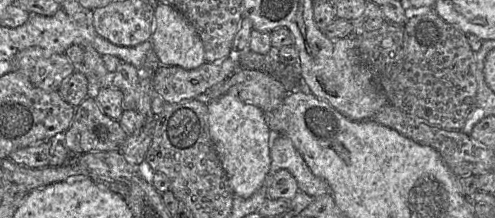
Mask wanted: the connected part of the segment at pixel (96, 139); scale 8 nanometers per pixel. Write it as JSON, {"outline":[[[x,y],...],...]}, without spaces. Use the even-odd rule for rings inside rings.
{"outline":[[[88,95],[75,108],[69,128],[60,136],[65,147],[81,154],[120,151],[128,137],[117,120],[105,115]]]}

